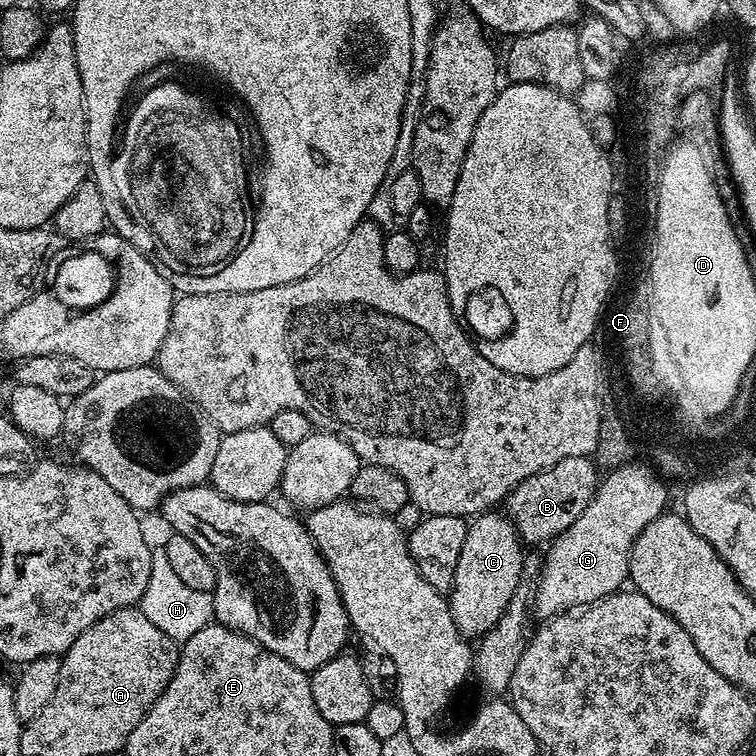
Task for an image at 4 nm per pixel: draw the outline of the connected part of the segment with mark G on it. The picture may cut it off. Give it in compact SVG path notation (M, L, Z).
M624 462L620 470L610 473L607 484L596 490L586 510L582 510L582 514L571 526L551 541L552 549L549 550L548 557L543 557L539 577L534 584L534 608L537 613L541 612L541 617L551 618L594 604L625 587L628 568L618 566L628 566L630 554L626 554L626 548L632 548L628 545L628 538L637 539L638 534L642 534L642 530L646 530L646 526L654 522L654 518L665 515L667 508L664 507L668 504L668 488L663 484L664 480L655 472L656 477L651 472L653 469L645 464Z

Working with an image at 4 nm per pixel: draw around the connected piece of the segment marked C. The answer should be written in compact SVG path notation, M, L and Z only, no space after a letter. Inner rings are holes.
M496 510L482 512L468 524L466 542L462 542L462 554L458 554L454 570L454 582L446 593L454 626L465 638L479 638L495 626L524 576L526 552L520 535L507 515L498 513Z

